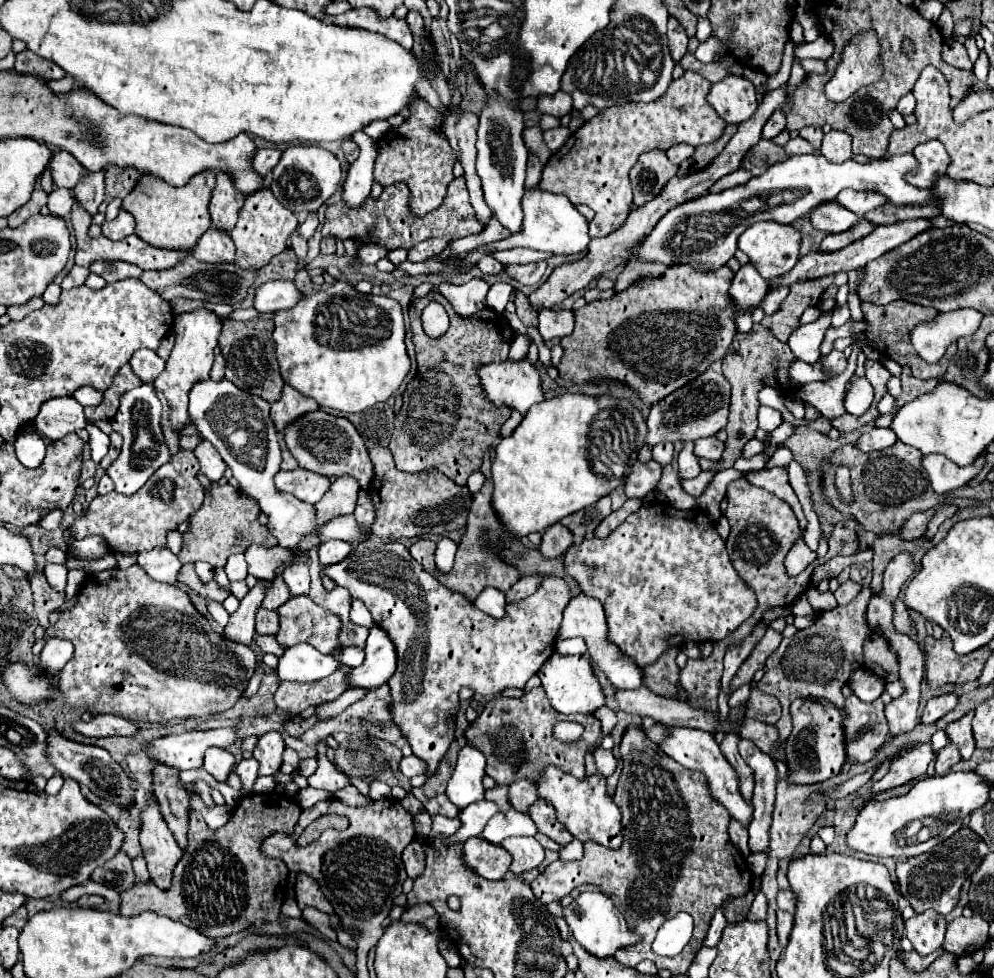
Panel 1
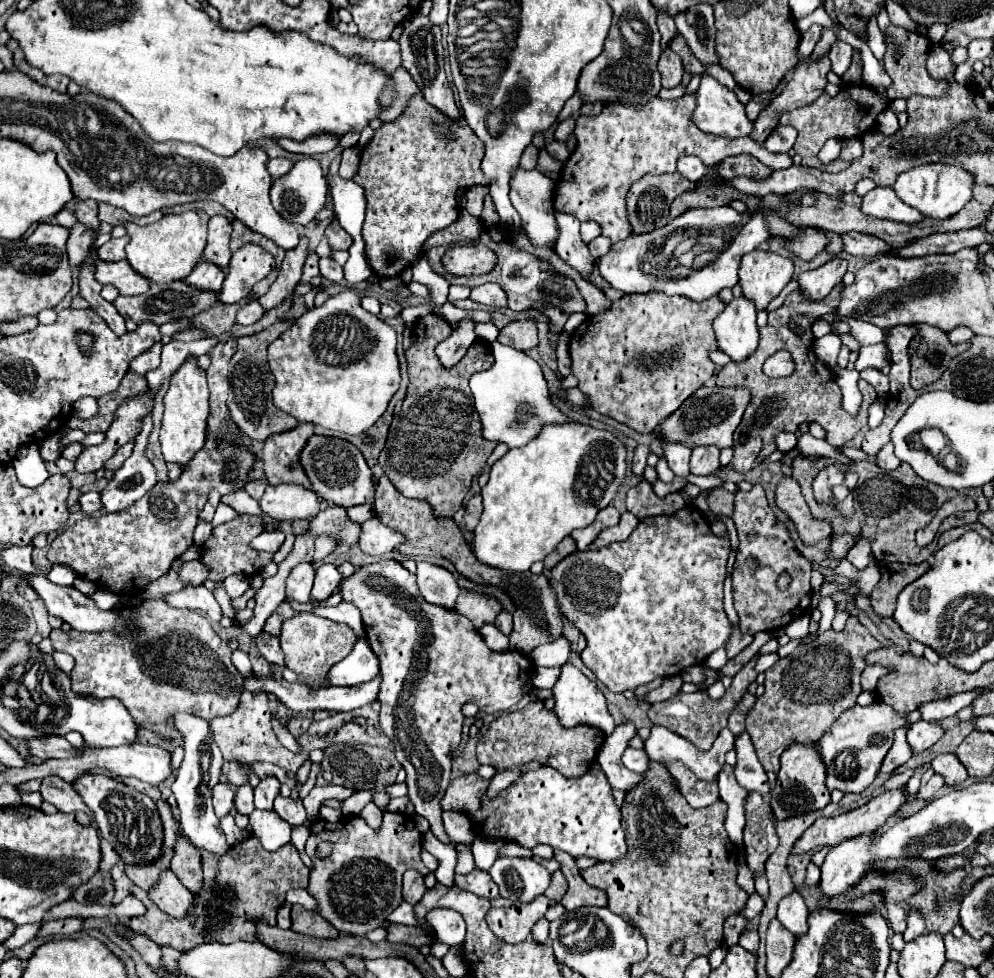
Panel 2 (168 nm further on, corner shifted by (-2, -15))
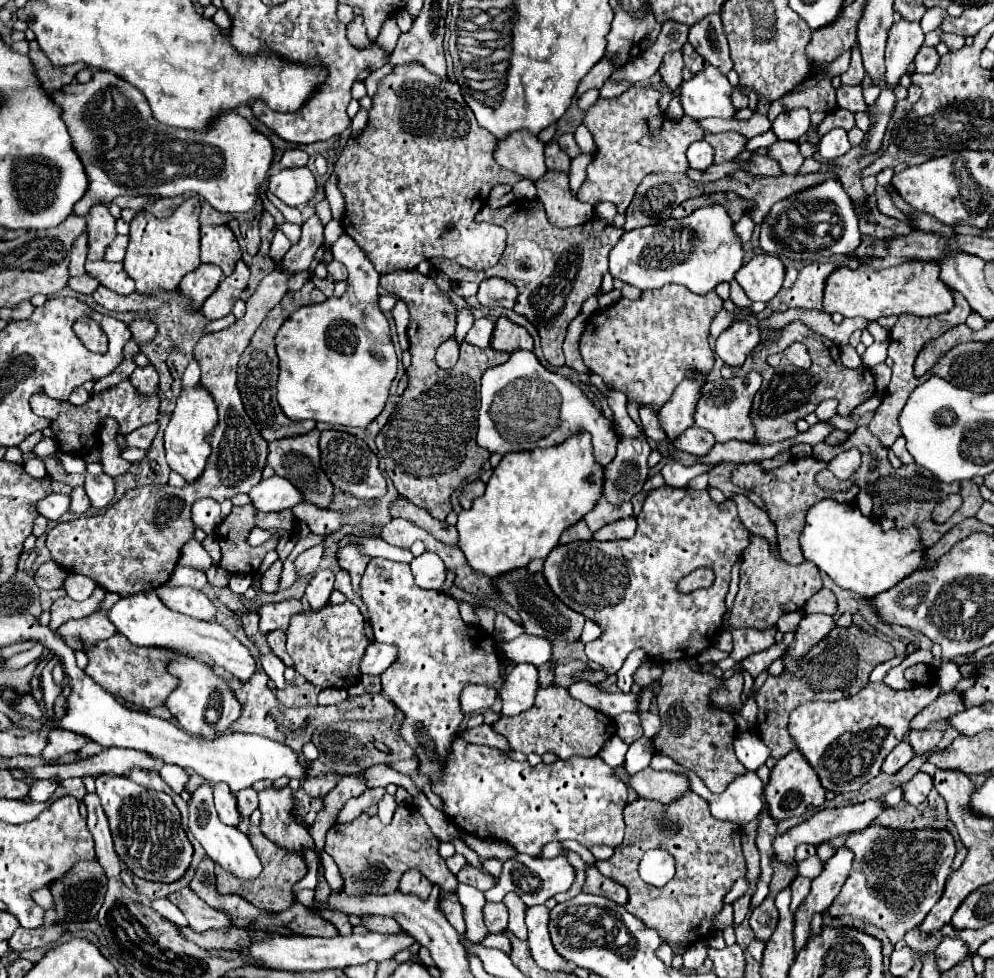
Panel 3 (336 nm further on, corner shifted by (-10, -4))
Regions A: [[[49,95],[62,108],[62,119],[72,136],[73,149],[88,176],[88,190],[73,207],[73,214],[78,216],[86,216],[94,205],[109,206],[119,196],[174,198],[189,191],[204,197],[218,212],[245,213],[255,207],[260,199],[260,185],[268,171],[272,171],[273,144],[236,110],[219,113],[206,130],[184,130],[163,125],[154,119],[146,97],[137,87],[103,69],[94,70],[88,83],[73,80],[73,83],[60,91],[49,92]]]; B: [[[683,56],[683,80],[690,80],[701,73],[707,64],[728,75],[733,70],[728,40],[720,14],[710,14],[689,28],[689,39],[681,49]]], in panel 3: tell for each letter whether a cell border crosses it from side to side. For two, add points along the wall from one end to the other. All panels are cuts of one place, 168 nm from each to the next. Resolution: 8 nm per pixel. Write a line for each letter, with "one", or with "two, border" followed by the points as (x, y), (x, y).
A: one
B: two, border (688, 41), (697, 52), (707, 63)

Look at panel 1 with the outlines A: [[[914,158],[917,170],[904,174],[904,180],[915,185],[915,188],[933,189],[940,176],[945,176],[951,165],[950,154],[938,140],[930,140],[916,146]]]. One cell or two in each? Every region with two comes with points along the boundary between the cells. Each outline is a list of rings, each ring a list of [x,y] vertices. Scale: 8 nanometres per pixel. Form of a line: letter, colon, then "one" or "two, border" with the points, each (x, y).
A: one

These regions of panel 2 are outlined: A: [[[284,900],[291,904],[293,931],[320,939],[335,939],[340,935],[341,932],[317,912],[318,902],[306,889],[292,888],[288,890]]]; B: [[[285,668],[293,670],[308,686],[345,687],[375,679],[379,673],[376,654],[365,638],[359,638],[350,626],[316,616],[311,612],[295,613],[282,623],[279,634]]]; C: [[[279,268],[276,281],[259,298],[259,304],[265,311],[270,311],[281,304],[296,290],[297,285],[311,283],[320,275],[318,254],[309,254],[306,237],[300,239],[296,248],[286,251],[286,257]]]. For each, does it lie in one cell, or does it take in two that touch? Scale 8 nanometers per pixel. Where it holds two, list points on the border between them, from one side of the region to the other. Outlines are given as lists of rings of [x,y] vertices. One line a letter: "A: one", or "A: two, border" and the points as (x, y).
A: two, border (291, 906), (299, 903), (307, 909), (313, 909), (316, 912)
B: two, border (359, 639), (349, 653), (327, 672), (319, 686)
C: two, border (309, 254), (304, 260), (299, 283)

